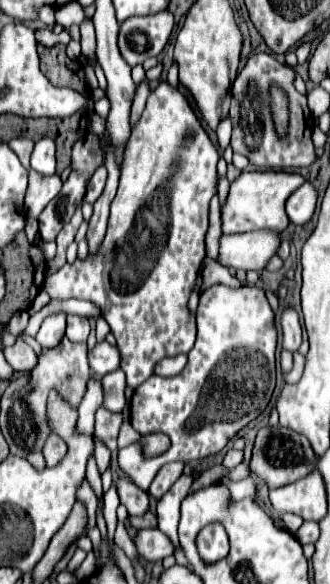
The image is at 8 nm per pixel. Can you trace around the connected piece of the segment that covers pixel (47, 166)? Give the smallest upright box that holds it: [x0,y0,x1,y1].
[31,140,55,174]

